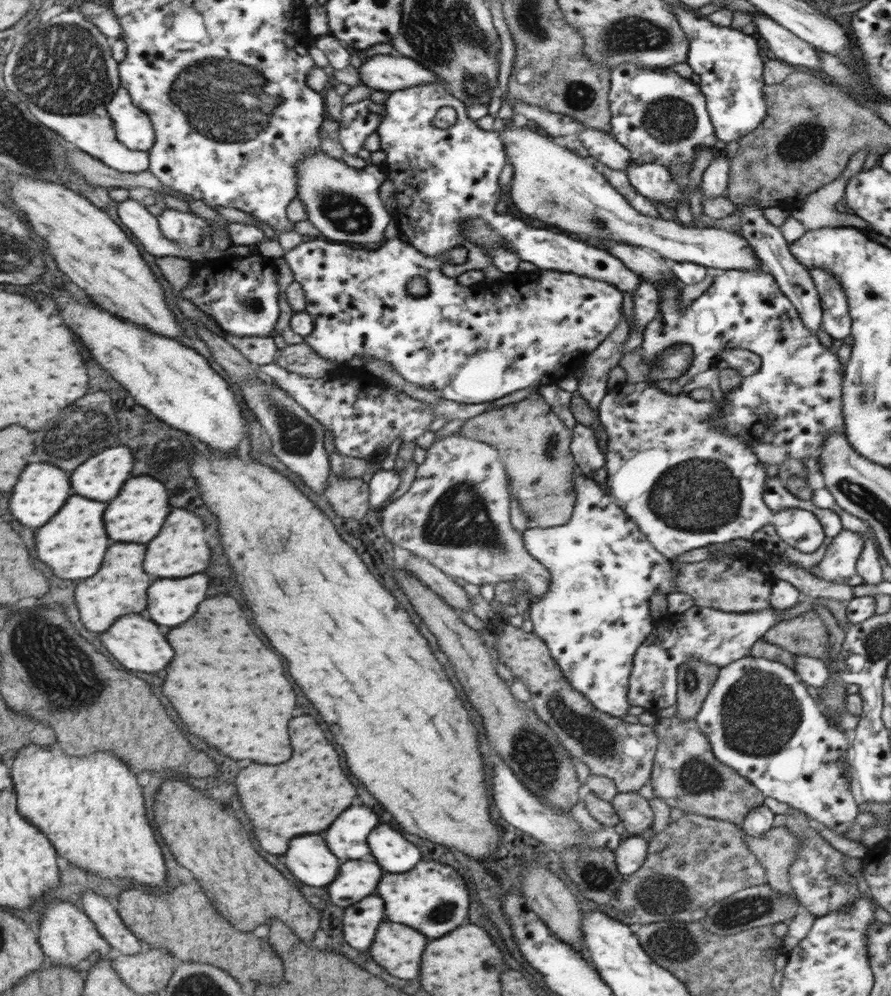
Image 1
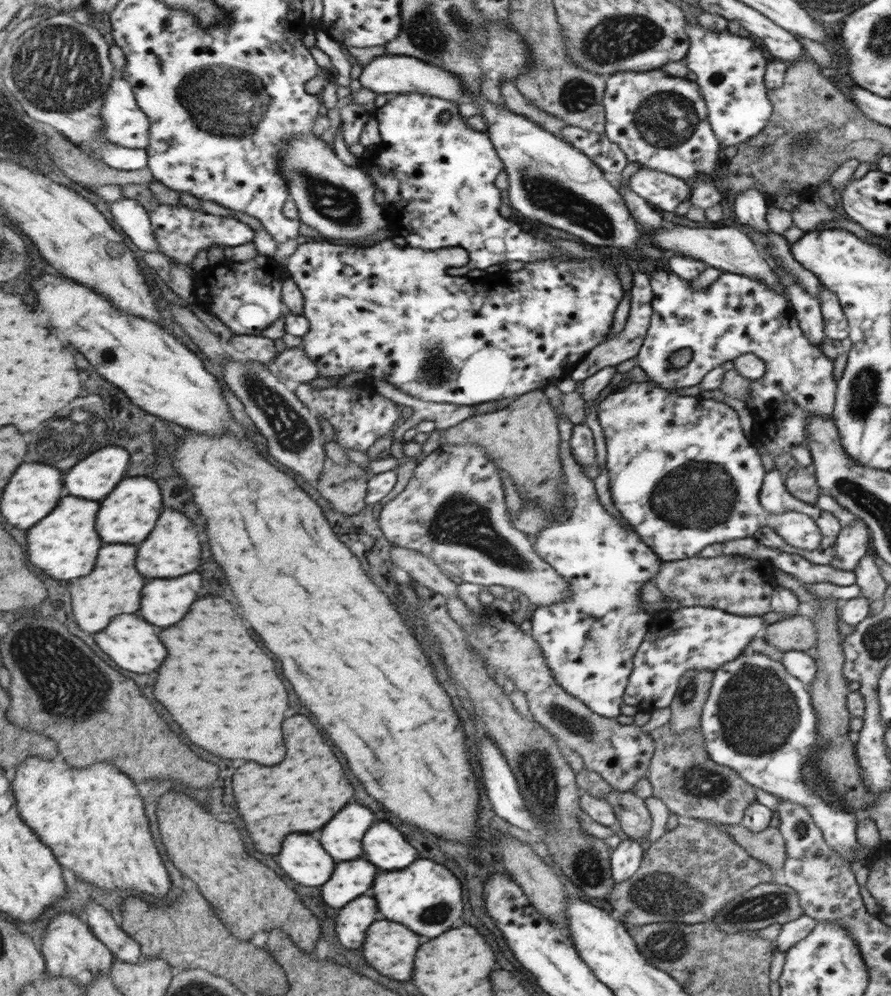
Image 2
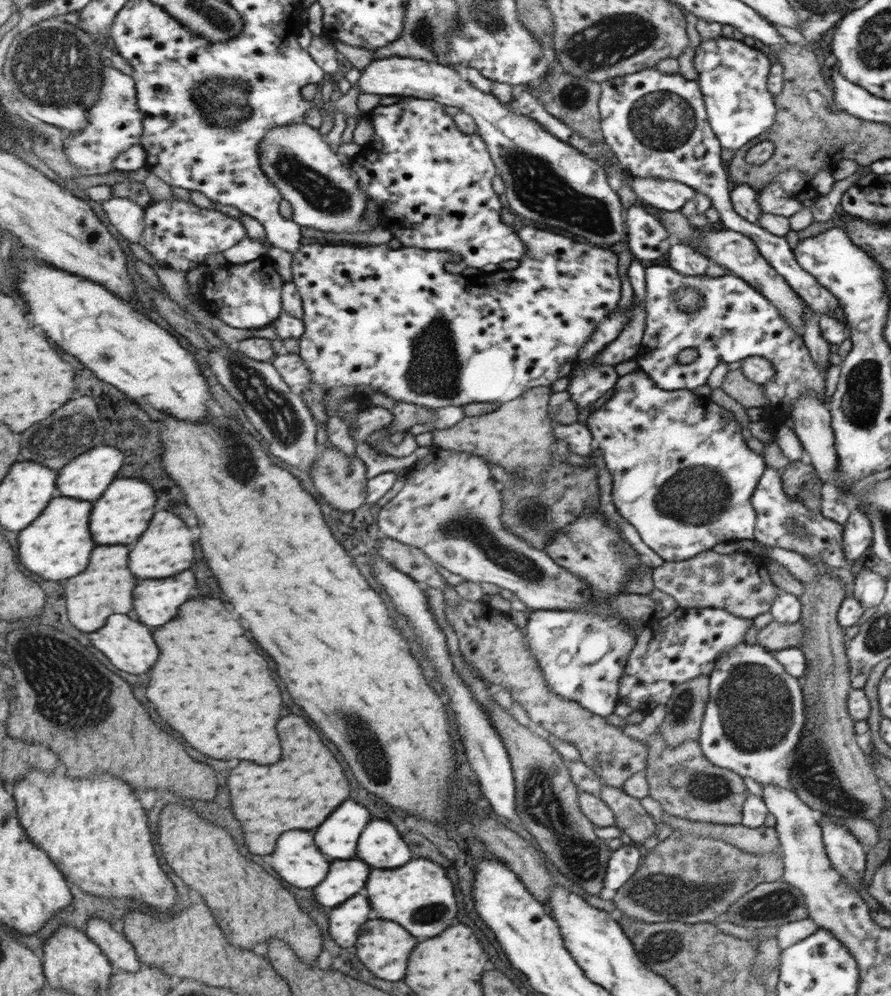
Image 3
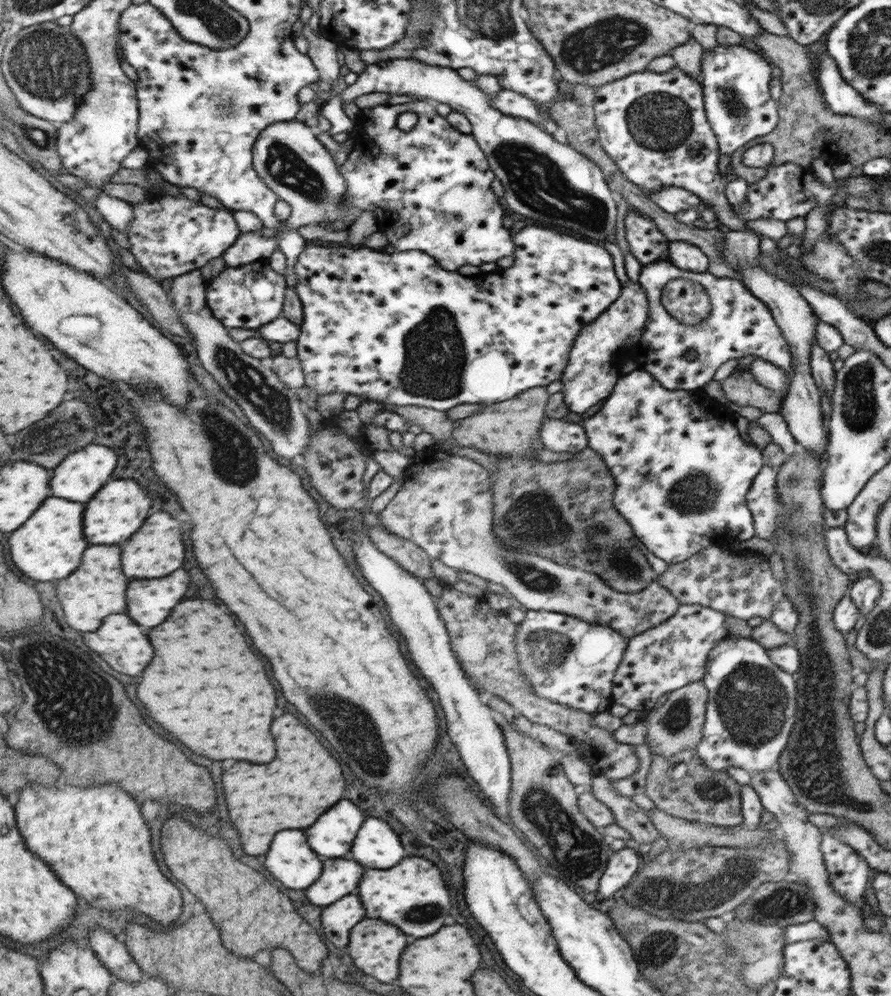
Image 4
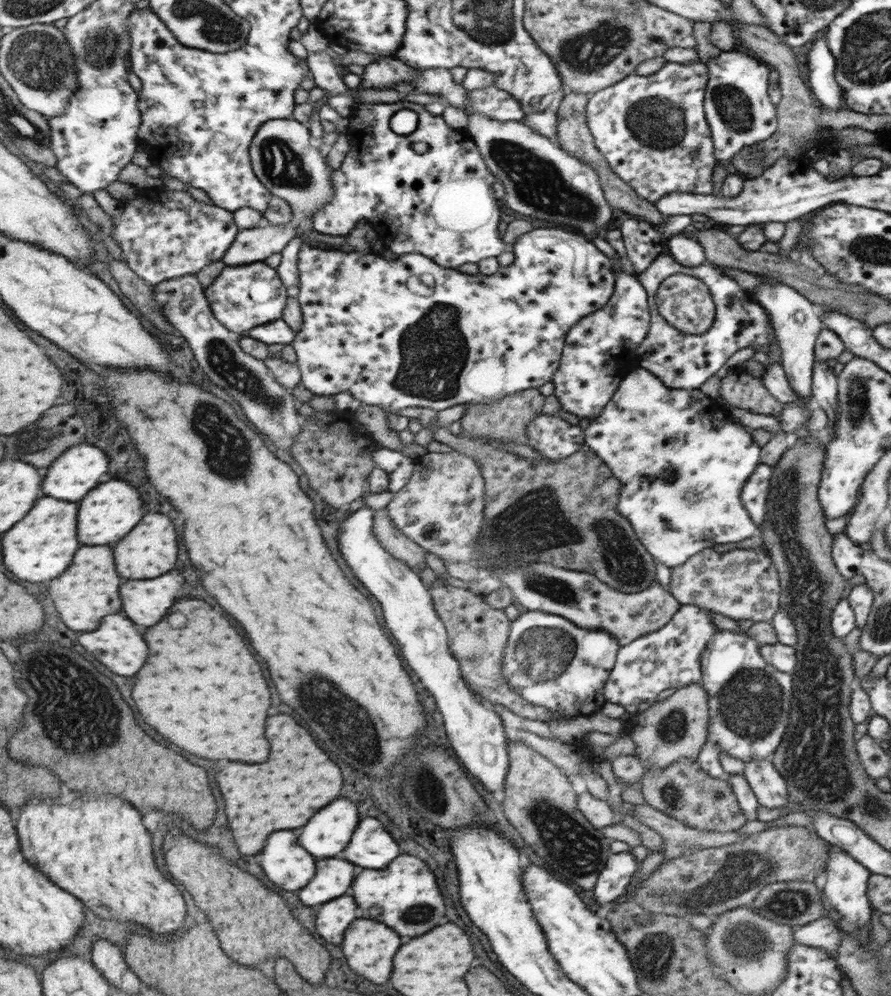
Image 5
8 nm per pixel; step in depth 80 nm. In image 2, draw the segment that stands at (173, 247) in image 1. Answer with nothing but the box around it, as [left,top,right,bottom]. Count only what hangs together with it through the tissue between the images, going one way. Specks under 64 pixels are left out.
[109,197,160,252]

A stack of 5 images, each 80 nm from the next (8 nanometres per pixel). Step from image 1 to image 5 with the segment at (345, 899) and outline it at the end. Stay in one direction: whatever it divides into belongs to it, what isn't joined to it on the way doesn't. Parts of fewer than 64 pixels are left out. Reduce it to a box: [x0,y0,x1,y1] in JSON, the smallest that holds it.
[299,858,353,908]

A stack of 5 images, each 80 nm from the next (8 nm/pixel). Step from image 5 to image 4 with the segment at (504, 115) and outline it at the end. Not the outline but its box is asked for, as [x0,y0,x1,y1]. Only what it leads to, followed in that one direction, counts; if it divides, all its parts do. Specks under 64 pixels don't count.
[486,89,567,144]

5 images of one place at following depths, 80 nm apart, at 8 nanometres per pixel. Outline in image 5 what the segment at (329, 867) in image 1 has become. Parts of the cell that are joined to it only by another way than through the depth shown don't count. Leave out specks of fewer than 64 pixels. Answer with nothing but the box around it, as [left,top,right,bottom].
[261,830,317,890]

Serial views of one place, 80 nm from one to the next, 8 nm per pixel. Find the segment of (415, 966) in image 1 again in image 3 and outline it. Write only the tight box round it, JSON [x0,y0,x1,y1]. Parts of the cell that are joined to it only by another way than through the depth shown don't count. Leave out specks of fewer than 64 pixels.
[355,920,417,980]

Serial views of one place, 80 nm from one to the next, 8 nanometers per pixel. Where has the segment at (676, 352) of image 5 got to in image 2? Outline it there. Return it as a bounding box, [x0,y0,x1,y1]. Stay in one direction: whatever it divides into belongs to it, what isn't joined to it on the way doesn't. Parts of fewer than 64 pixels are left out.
[636,269,836,456]

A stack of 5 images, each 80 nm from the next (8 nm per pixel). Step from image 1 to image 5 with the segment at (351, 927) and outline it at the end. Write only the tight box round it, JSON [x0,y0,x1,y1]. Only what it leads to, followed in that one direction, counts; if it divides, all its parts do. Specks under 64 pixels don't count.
[315,896,357,945]

